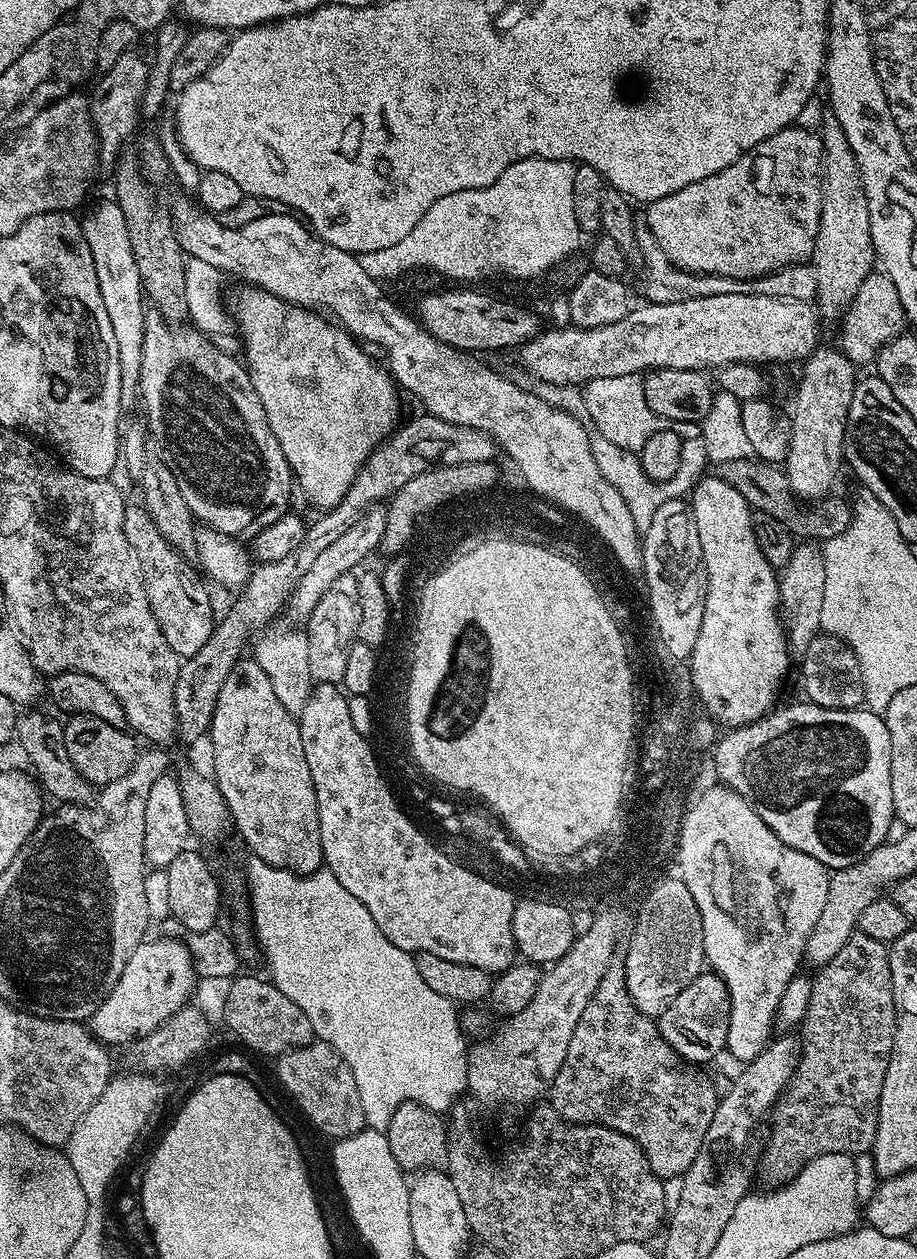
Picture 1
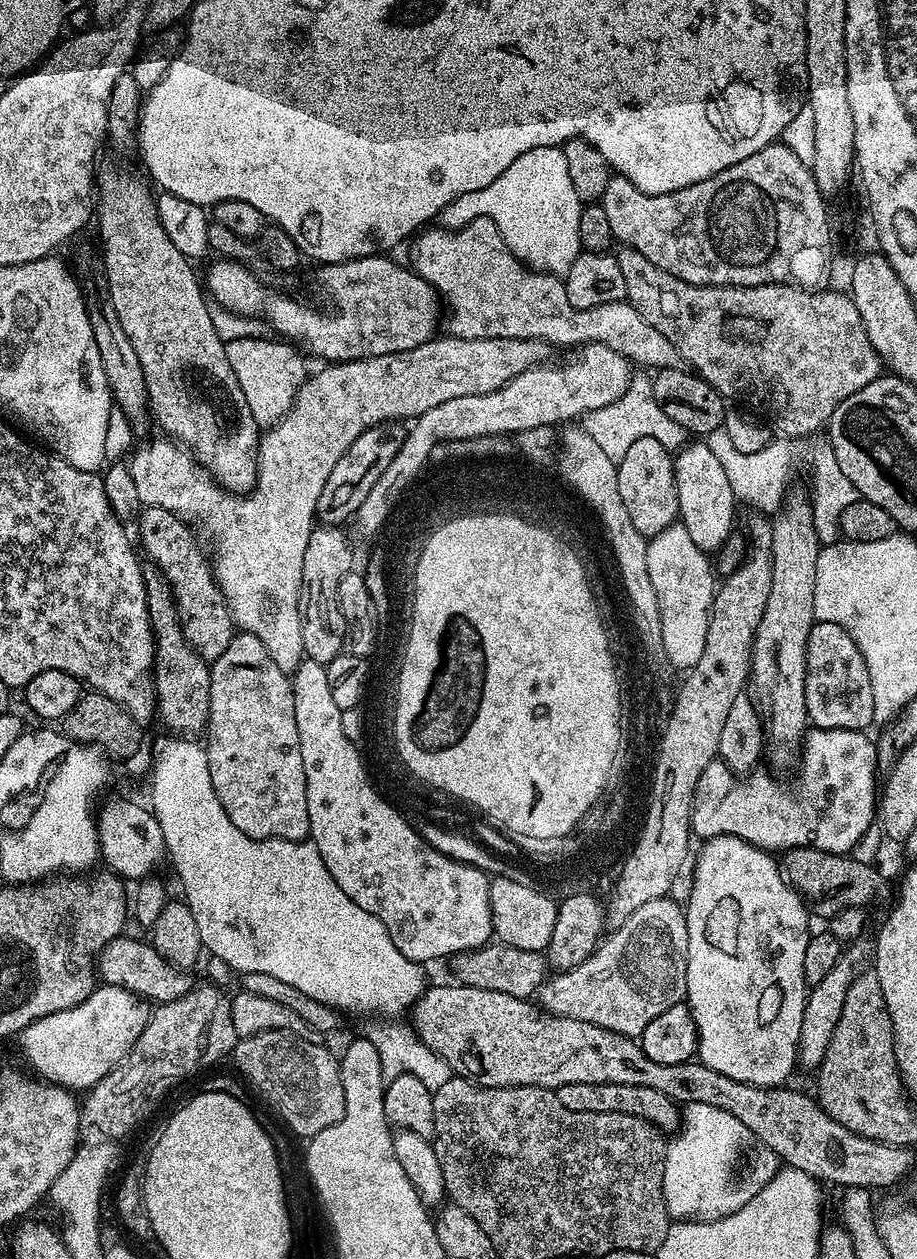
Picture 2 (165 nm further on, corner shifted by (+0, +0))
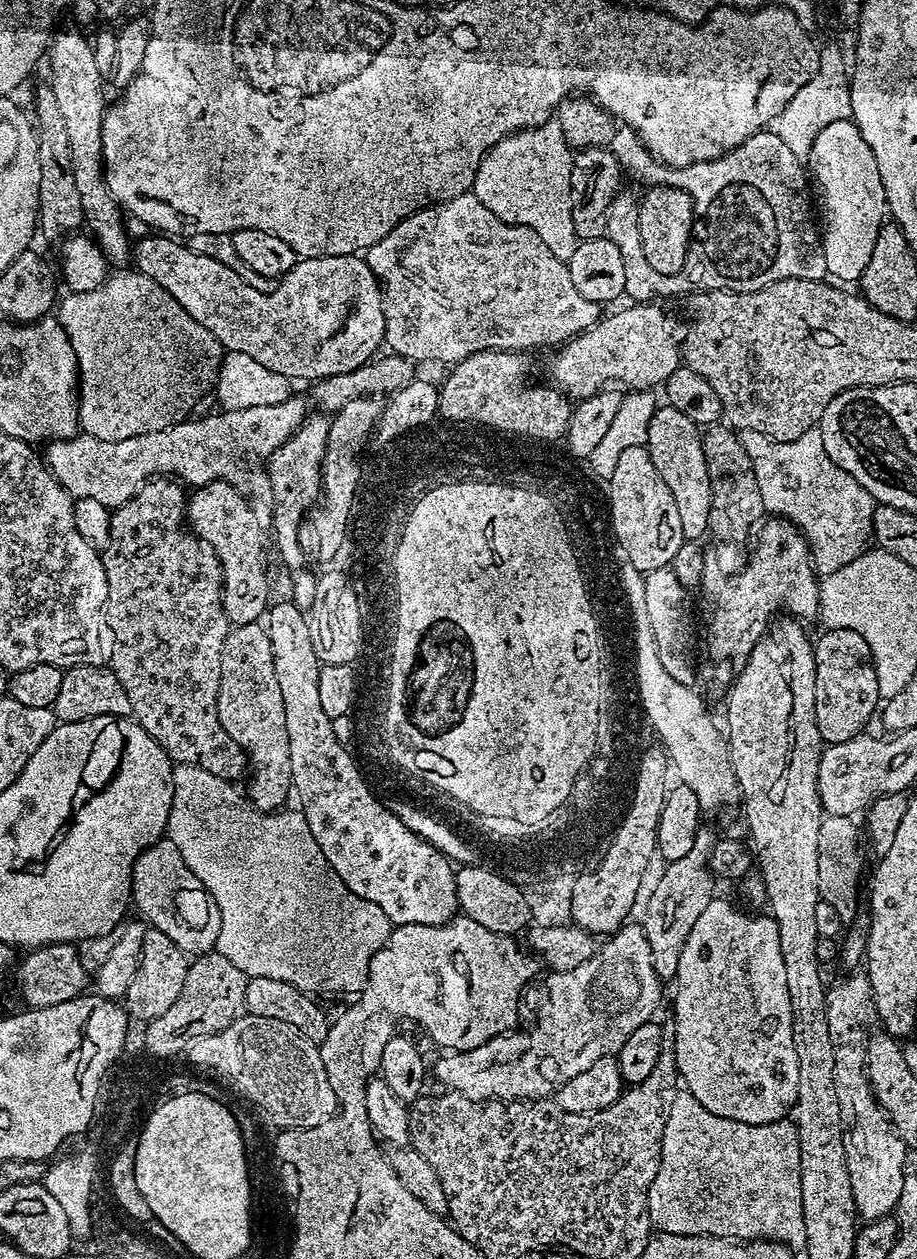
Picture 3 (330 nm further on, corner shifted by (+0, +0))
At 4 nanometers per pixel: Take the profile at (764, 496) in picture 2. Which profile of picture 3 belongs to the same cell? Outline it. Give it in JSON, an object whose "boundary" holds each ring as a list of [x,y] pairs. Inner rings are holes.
{"boundary":[[[819,427],[806,430],[794,442],[771,440],[766,434],[758,434],[758,430],[740,432],[739,437],[746,454],[750,454],[765,513],[789,520],[804,535],[817,577],[850,566],[850,562],[868,551],[876,500],[826,454]]]}

